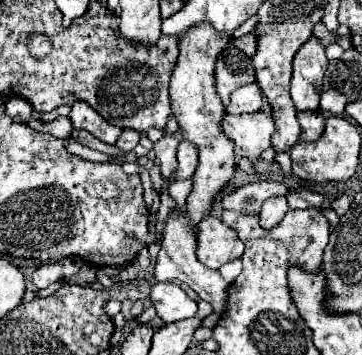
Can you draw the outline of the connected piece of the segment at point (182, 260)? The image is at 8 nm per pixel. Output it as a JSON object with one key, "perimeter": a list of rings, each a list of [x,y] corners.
{"perimeter":[[[180,213],[178,217],[172,217],[166,221],[164,225],[164,239],[160,245],[160,253],[156,259],[156,279],[158,281],[178,281],[190,289],[194,289],[198,293],[200,299],[208,301],[216,313],[224,313],[224,305],[226,305],[226,291],[228,291],[228,283],[220,277],[218,271],[208,269],[206,265],[202,265],[196,259],[196,237],[192,233],[192,225],[188,223],[188,219],[184,217],[184,213]]]}

